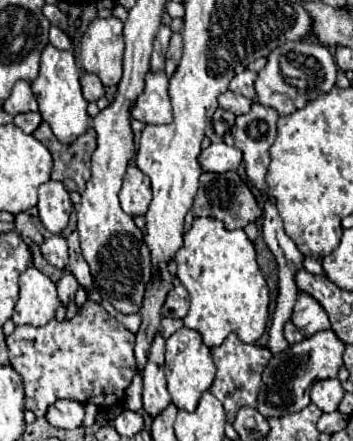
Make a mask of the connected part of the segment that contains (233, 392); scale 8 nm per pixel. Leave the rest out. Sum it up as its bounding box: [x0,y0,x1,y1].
[210,333,272,423]

